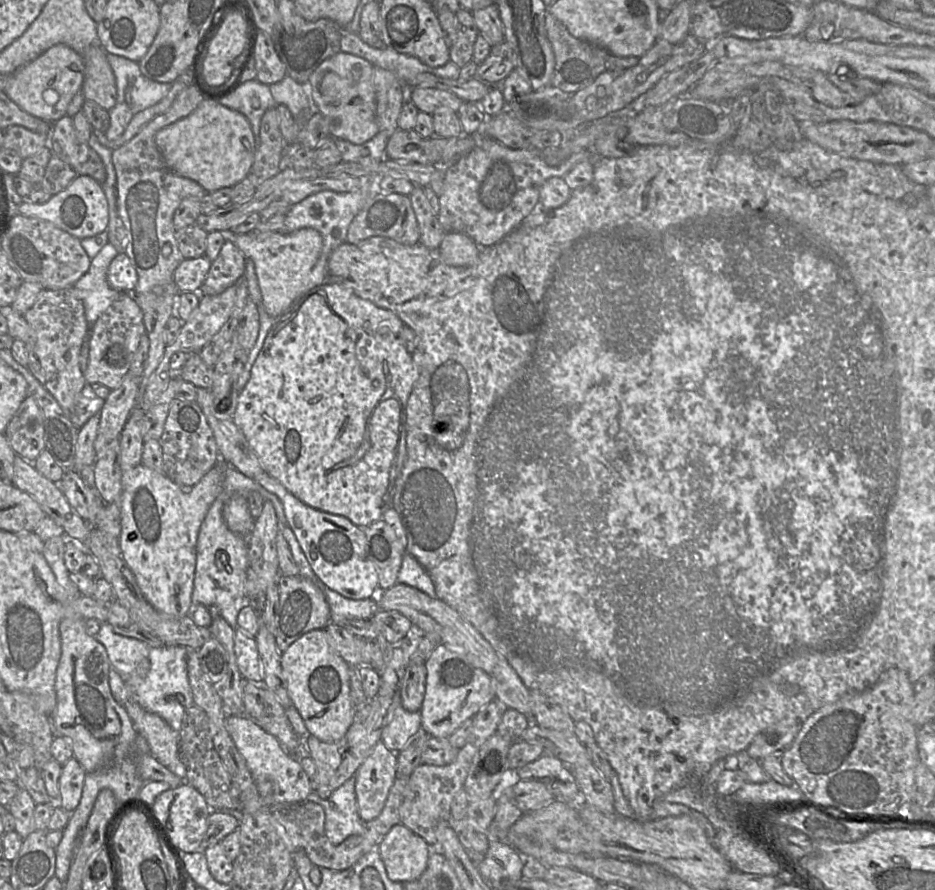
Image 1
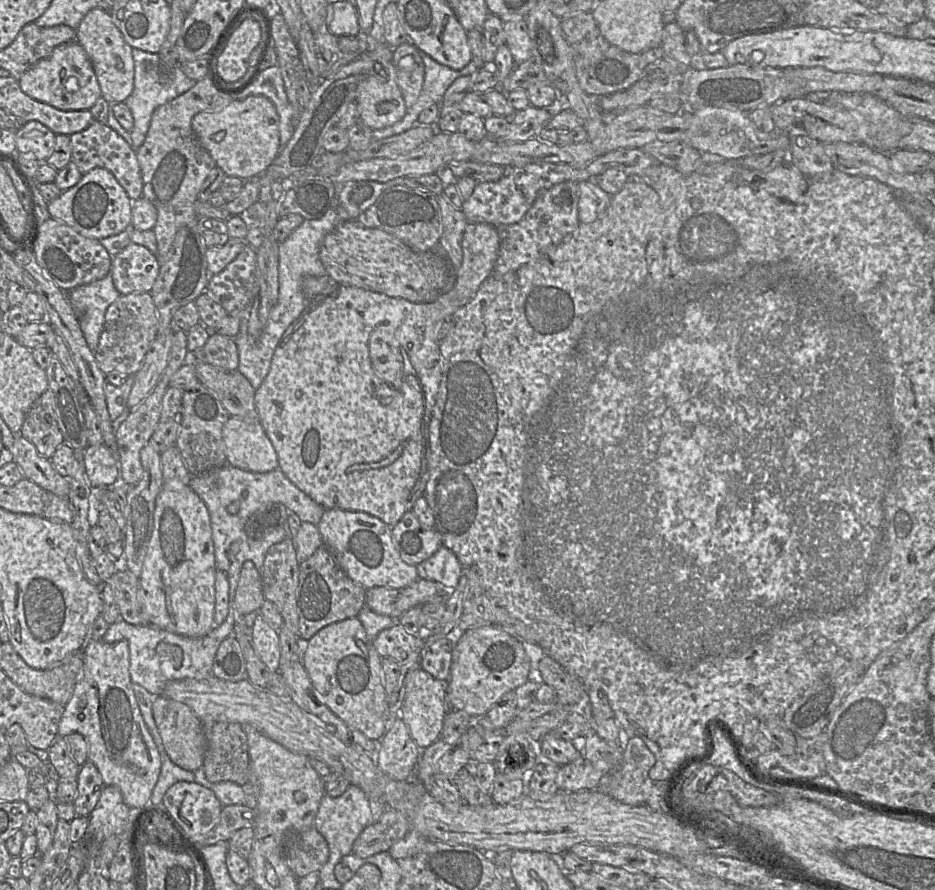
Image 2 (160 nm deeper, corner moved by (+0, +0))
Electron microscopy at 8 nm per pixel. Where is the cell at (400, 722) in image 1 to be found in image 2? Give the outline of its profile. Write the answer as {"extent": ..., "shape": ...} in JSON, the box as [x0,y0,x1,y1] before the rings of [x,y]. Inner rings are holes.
{"extent":[398,667,447,750],"shape":[[[420,667],[413,668],[406,678],[404,700],[398,718],[403,720],[421,750],[439,739],[447,712],[445,681],[434,678]]]}

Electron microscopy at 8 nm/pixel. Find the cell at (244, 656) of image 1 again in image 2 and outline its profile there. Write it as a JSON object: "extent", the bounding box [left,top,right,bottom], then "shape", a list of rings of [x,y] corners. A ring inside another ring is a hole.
{"extent":[250,617,280,672],"shape":[[[258,617],[250,628],[252,646],[266,665],[269,672],[277,672],[280,668],[280,642],[278,630],[265,623],[261,617]]]}

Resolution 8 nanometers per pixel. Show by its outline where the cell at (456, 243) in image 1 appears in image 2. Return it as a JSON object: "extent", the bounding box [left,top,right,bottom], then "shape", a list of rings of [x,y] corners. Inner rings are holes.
{"extent":[255,223,500,526],"shape":[[[469,223],[464,230],[461,246],[463,258],[459,269],[456,270],[455,285],[434,302],[413,303],[353,286],[336,286],[308,300],[302,314],[292,323],[279,342],[272,358],[269,373],[255,390],[257,420],[276,451],[279,462],[278,469],[297,488],[325,510],[364,512],[389,526],[395,525],[409,510],[412,491],[423,472],[427,409],[438,391],[443,324],[455,312],[469,303],[482,283],[493,274],[500,246],[498,228],[489,223]]]}

